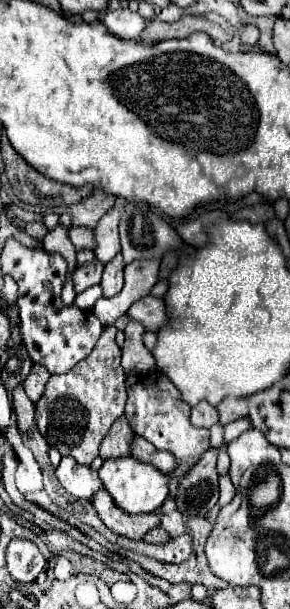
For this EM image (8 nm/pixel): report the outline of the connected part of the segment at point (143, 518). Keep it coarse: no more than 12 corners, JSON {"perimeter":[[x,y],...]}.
{"perimeter":[[103,488],[91,504],[117,536],[139,540],[159,524],[157,514],[119,510]]}

